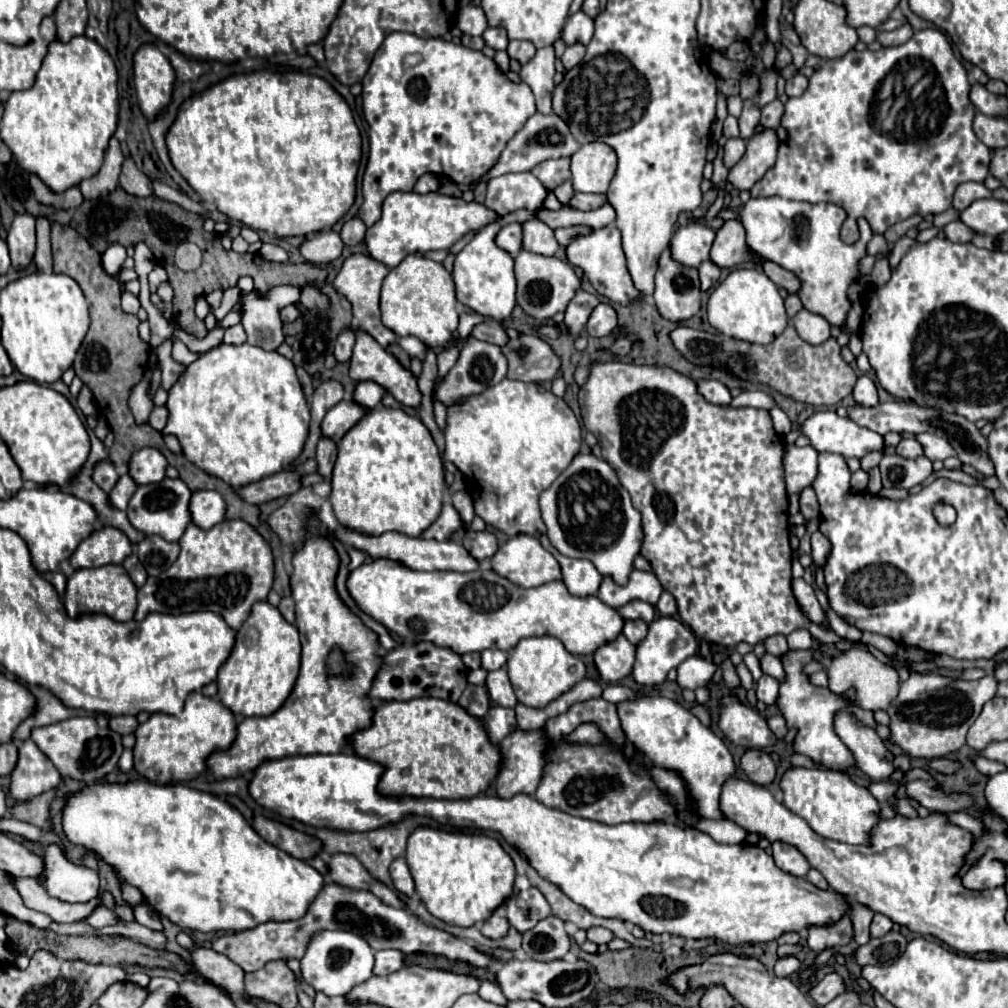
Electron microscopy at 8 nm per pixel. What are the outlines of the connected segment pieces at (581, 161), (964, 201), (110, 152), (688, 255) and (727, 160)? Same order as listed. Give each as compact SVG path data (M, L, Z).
M587 143L571 157L573 189L581 193L607 193L617 169L617 155L605 143Z
M965 181L955 189L953 195L953 207L957 211L963 211L967 205L971 205L977 199L985 199L991 197L991 191L983 185L983 183L975 183L975 181Z
M111 137L109 147L105 151L105 161L103 167L99 169L97 175L85 179L79 183L79 189L83 193L83 197L99 197L103 193L109 193L111 189L117 187L117 177L121 173L121 161L123 161L123 153L121 153L121 145L117 137Z
M689 223L685 227L679 227L673 233L671 241L671 253L675 261L687 265L687 267L699 267L703 261L709 259L711 245L715 241L715 231L707 225Z
M733 137L733 139L727 139L723 149L725 149L725 157L723 157L725 167L733 167L743 157L743 153L747 149L747 143L741 137Z

